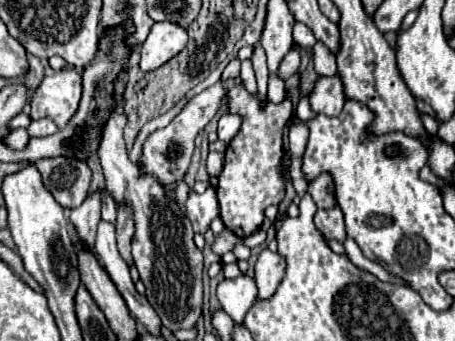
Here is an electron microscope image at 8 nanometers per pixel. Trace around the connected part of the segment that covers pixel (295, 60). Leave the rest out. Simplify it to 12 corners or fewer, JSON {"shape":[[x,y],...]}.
{"shape":[[291,52],[279,66],[279,76],[289,78],[301,66],[301,52]]}

